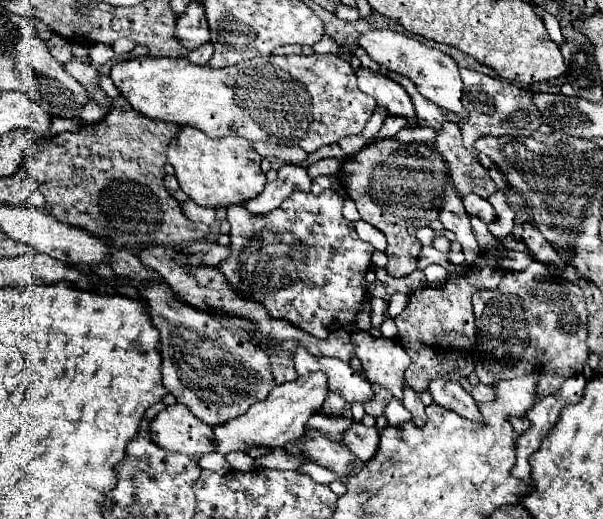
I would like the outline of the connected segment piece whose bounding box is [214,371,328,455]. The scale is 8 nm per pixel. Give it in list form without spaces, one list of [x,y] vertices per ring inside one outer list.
[[[318,371],[304,377],[298,377],[296,381],[276,385],[274,391],[264,401],[254,403],[244,415],[232,419],[230,423],[224,423],[222,427],[214,427],[216,435],[216,451],[222,455],[228,455],[230,451],[246,451],[258,443],[264,443],[266,447],[284,447],[286,443],[298,439],[304,433],[306,421],[316,415],[326,399],[328,393],[328,377]]]

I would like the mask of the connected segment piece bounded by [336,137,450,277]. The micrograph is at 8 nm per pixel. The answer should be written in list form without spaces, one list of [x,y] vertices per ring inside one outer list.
[[[394,137],[378,139],[340,163],[336,177],[354,199],[360,217],[380,229],[388,239],[386,271],[392,277],[406,277],[416,269],[418,253],[422,249],[416,239],[416,229],[438,219],[436,205],[440,209],[444,203],[448,175],[444,157],[434,143],[400,143]]]

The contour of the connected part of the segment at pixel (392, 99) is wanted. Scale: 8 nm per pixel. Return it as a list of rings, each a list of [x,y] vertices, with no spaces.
[[[360,67],[356,71],[356,77],[358,77],[358,89],[372,95],[378,101],[378,105],[382,105],[382,107],[386,107],[390,111],[390,115],[406,117],[412,123],[412,129],[416,127],[414,105],[410,103],[410,95],[404,91],[402,85],[394,83],[386,75],[372,73],[366,67]]]

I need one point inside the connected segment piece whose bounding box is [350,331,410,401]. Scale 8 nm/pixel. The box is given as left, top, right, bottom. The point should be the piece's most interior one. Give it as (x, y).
(384, 361)

